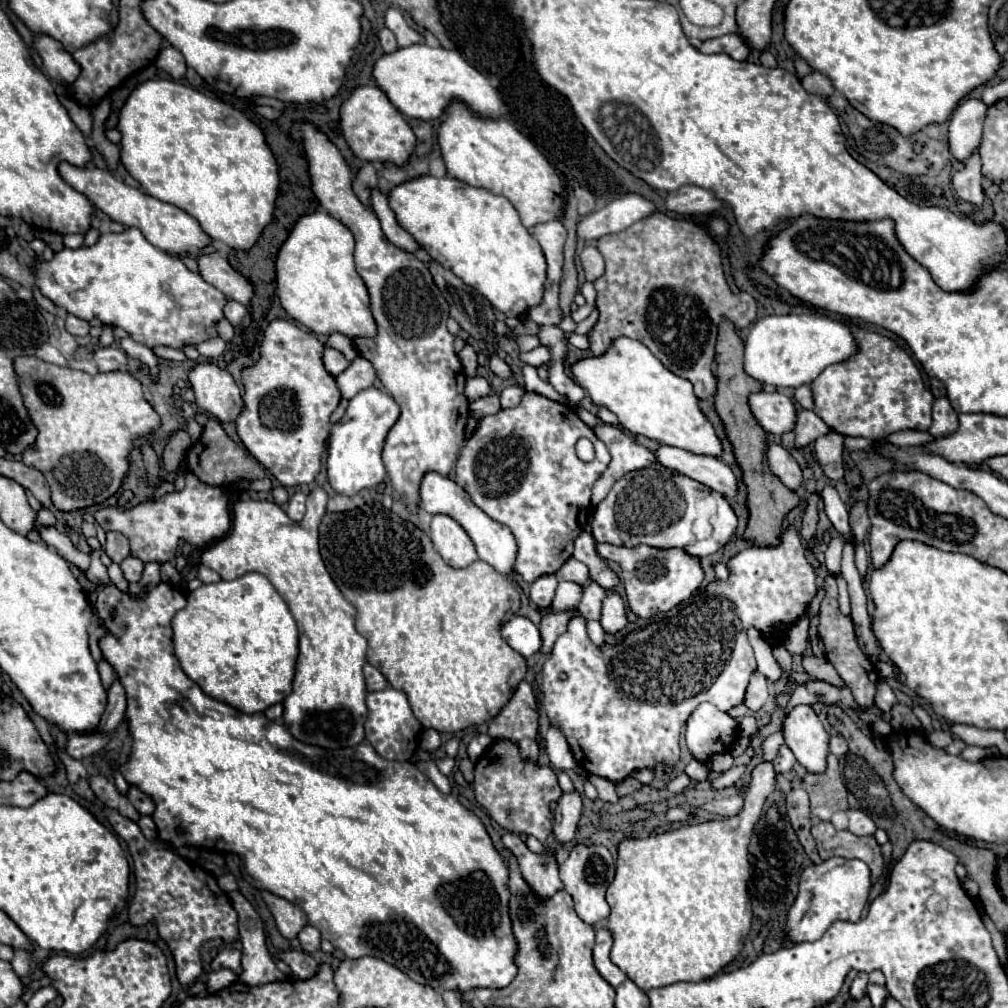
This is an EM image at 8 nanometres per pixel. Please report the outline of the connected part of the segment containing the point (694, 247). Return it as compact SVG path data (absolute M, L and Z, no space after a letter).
M657 212L657 216L639 220L623 232L599 238L597 248L605 260L605 274L593 282L597 290L595 308L599 310L599 318L597 324L587 332L591 354L603 354L613 338L629 336L643 342L673 374L687 378L693 384L695 396L699 400L711 398L717 384L711 372L711 364L715 358L719 324L723 320L729 320L741 332L757 316L757 304L749 294L733 294L729 290L717 244L697 224L669 218Z

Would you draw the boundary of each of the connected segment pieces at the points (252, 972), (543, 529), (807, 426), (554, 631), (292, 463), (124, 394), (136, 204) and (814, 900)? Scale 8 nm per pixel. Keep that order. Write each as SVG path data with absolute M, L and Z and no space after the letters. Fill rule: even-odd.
M241 892L229 894L233 908L239 914L239 934L243 942L243 958L241 958L241 976L239 980L249 986L259 986L267 982L285 980L265 948L265 932L259 914L253 910L249 900Z
M525 392L519 406L499 410L497 414L485 416L479 422L477 430L461 450L455 466L455 482L467 490L473 504L513 532L517 540L517 558L513 570L531 584L543 574L557 572L561 564L565 564L565 560L573 554L573 542L587 524L591 488L607 466L609 450L595 436L595 432L579 420L573 408L561 402L553 402L541 394ZM583 436L591 438L595 446L595 460L591 462L581 462L575 454L575 442Z
M799 410L797 412L797 424L795 424L793 432L795 432L795 446L803 448L809 442L817 440L819 436L827 434L829 428L825 426L825 422L819 416L815 416L815 412Z
M567 612L567 614L547 614L541 624L539 624L539 632L541 632L541 652L543 654L549 654L553 650L553 644L557 640L557 636L561 632L565 632L567 628L567 620L571 618L573 614Z
M277 318L263 332L259 360L241 370L245 408L235 420L237 434L281 486L311 484L321 470L321 456L331 430L329 416L341 400L335 378L321 364L323 350L325 344L315 334Z
M35 356L15 358L13 370L17 374L23 404L29 412L29 418L33 420L33 426L37 428L37 440L33 448L27 448L23 452L23 462L27 466L37 468L45 476L51 488L53 506L57 510L77 510L101 504L111 494L115 494L127 474L129 468L127 454L133 442L159 426L159 416L145 400L141 382L129 372L117 370L117 372L89 374L83 370L49 364Z
M69 162L59 164L59 176L73 186L77 192L85 194L91 204L95 204L99 210L109 214L115 222L121 222L123 226L133 226L143 232L143 236L157 248L171 252L171 254L181 254L189 252L191 256L197 256L199 250L207 244L211 244L211 238L201 230L199 222L191 218L187 212L181 208L161 202L137 188L127 186L123 180L115 178L111 172L95 168L95 166L73 166Z
M835 856L819 866L813 864L805 868L799 880L799 894L787 918L791 938L795 942L819 940L835 920L857 922L869 900L869 890L871 890L871 870L863 860L845 860Z

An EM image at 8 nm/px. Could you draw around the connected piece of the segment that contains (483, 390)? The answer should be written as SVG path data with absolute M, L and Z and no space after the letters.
M473 376L467 380L465 384L465 396L469 400L477 400L477 398L483 398L489 394L489 384L485 378L479 378L479 376Z

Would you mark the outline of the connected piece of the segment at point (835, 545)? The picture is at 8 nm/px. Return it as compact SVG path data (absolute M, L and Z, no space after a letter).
M835 536L831 538L827 550L825 550L825 566L831 574L839 574L839 562L841 562L841 548L843 548L843 538Z

